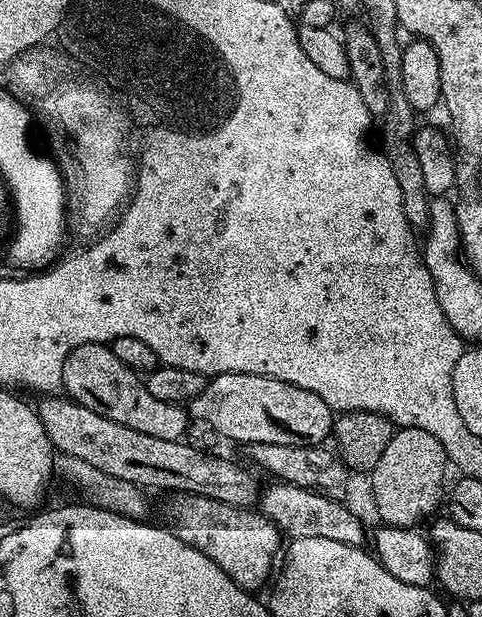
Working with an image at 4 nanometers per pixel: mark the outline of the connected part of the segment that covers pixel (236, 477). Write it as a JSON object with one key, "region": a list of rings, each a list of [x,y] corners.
{"region":[[[46,395],[41,400],[42,402],[37,402],[36,405],[38,418],[40,423],[44,423],[44,431],[54,444],[55,450],[67,457],[84,459],[84,463],[92,463],[92,467],[96,467],[96,471],[100,471],[104,477],[115,477],[146,491],[171,489],[169,492],[174,495],[200,495],[216,499],[225,505],[234,505],[238,509],[250,509],[259,504],[260,484],[258,485],[257,479],[226,457],[209,457],[204,450],[197,449],[194,445],[186,445],[185,440],[156,439],[152,435],[132,431],[132,427],[124,427],[124,423],[112,423],[112,419],[104,419],[104,415],[96,415],[96,411],[88,411],[88,407],[70,400],[65,395]]]}

